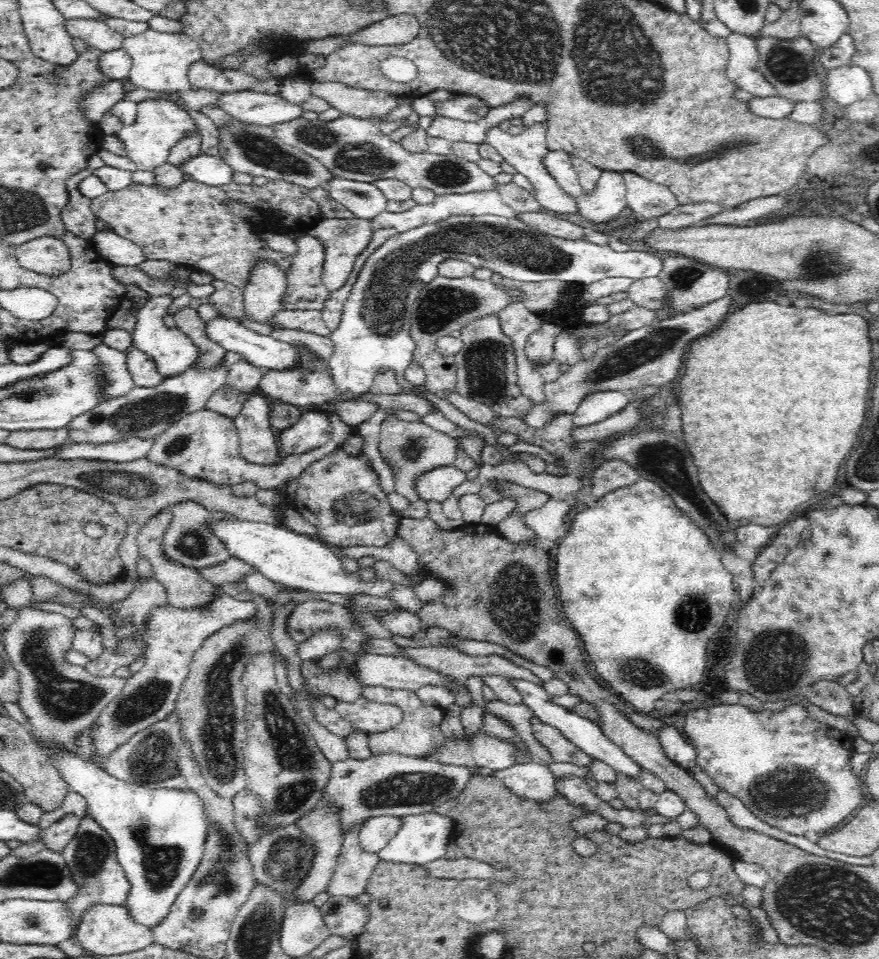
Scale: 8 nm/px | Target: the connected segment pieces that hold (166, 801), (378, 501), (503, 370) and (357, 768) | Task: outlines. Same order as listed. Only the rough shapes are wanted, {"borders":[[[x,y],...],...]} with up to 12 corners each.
{"borders":[[[61,748],[50,756],[113,838],[150,929],[202,860],[208,826],[190,790],[118,780]],[[344,448],[298,477],[294,508],[330,548],[382,547],[399,519]],[[498,315],[461,330],[455,392],[520,417],[513,341]],[[382,754],[332,763],[322,800],[345,836],[376,816],[433,812],[464,766]]]}

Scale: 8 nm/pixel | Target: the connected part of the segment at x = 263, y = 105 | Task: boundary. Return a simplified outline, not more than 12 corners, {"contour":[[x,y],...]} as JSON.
{"contour":[[225,93],[217,106],[242,123],[271,127],[303,113],[278,94]]}

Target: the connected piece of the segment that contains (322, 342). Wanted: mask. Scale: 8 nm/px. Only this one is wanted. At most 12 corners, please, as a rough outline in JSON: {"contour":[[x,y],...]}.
{"contour":[[279,328],[270,336],[303,346],[326,362],[335,349],[330,337]]}

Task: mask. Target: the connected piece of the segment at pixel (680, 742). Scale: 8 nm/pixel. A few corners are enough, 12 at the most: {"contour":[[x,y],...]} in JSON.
{"contour":[[672,726],[655,733],[666,755],[692,772],[697,751]]}

